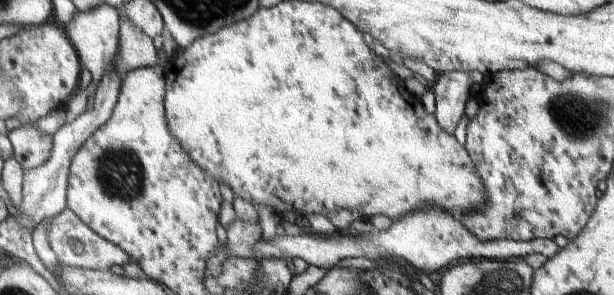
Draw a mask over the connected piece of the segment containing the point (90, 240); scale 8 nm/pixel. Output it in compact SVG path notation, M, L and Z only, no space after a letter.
M63 206L63 211L55 215L51 222L47 224L47 240L53 249L57 259L67 267L77 267L77 269L99 269L110 271L112 266L127 265L127 263L138 263L129 253L125 253L120 246L106 241L100 237L91 227L85 225L83 221L69 208Z

